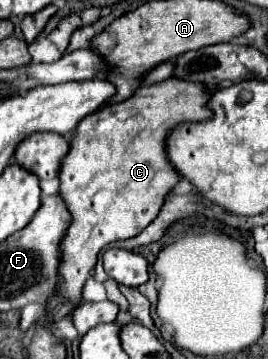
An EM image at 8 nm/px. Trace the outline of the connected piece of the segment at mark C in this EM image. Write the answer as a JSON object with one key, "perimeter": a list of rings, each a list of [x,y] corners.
{"perimeter":[[[169,77],[149,87],[141,85],[129,99],[103,107],[101,111],[97,111],[97,115],[89,115],[89,119],[85,119],[85,123],[77,127],[75,137],[71,139],[69,155],[63,159],[59,173],[61,179],[59,193],[73,215],[73,223],[67,231],[67,237],[61,243],[63,263],[59,271],[63,283],[59,287],[59,293],[47,303],[47,309],[53,309],[61,301],[73,301],[73,303],[79,301],[83,281],[91,275],[97,261],[97,253],[113,241],[135,237],[137,233],[143,231],[145,225],[149,225],[159,215],[165,197],[181,181],[179,171],[173,167],[173,163],[167,157],[167,145],[165,145],[167,137],[179,123],[211,119],[213,111],[207,107],[211,97],[213,91],[205,87],[205,83]]]}

